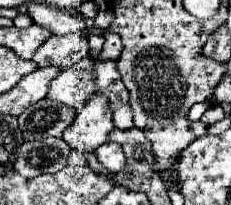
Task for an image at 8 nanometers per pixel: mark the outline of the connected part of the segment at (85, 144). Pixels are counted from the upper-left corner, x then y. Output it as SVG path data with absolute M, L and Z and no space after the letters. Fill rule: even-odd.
M91 94L81 114L67 128L65 140L71 148L81 152L93 152L97 146L107 142L107 134L113 130L113 112L109 100L103 94Z

